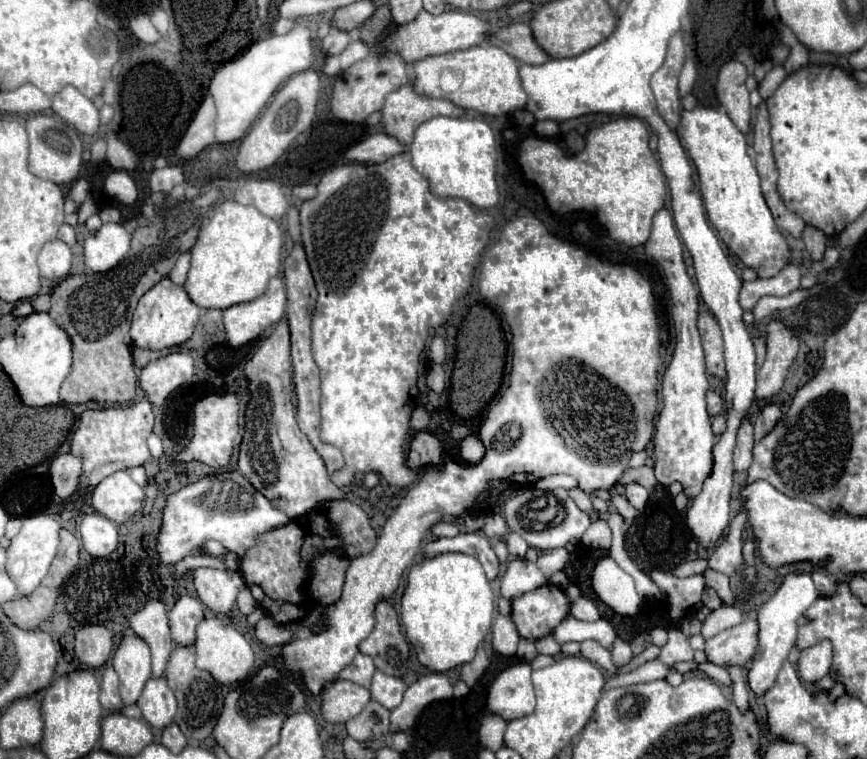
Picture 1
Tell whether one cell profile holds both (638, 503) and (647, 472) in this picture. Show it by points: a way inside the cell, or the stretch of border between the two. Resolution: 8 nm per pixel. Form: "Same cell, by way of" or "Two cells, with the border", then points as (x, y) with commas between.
Two cells, with the border (621, 487), (630, 485), (631, 483), (639, 483), (639, 485), (642, 485), (643, 487), (645, 487), (645, 489), (648, 489), (652, 492)

